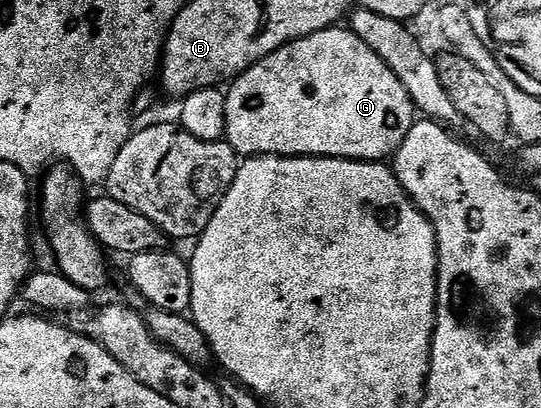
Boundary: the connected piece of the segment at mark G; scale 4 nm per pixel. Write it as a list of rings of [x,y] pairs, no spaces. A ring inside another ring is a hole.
[[[332,25],[325,28],[324,31],[294,39],[292,43],[286,43],[285,46],[278,47],[271,55],[260,59],[258,63],[251,64],[238,79],[226,88],[225,125],[227,130],[225,139],[226,142],[231,144],[231,150],[239,157],[278,155],[280,157],[326,157],[328,159],[383,161],[394,156],[400,145],[405,141],[409,129],[417,122],[417,114],[415,115],[415,107],[411,104],[410,94],[412,95],[412,92],[406,82],[361,37],[355,35],[346,26]]]

